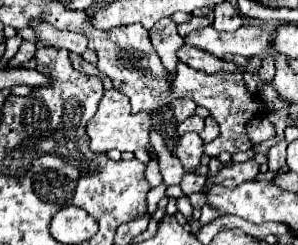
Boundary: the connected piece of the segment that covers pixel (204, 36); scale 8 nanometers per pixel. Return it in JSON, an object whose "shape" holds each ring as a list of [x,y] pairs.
{"shape":[[[210,25],[192,31],[186,37],[186,43],[216,57],[224,57],[226,53],[254,57],[266,51],[266,47],[272,43],[272,35],[260,27],[240,27],[232,33],[220,33]]]}

